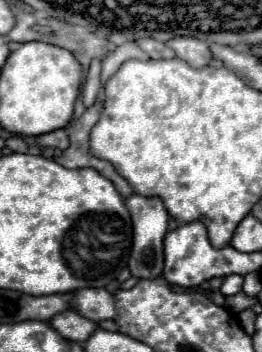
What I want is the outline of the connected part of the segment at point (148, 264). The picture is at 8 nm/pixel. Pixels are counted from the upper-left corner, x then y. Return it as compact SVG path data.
M132 195L130 199L126 199L126 207L130 211L134 229L134 245L128 259L128 269L136 279L158 279L164 271L164 235L168 233L168 211L158 197L142 195Z

